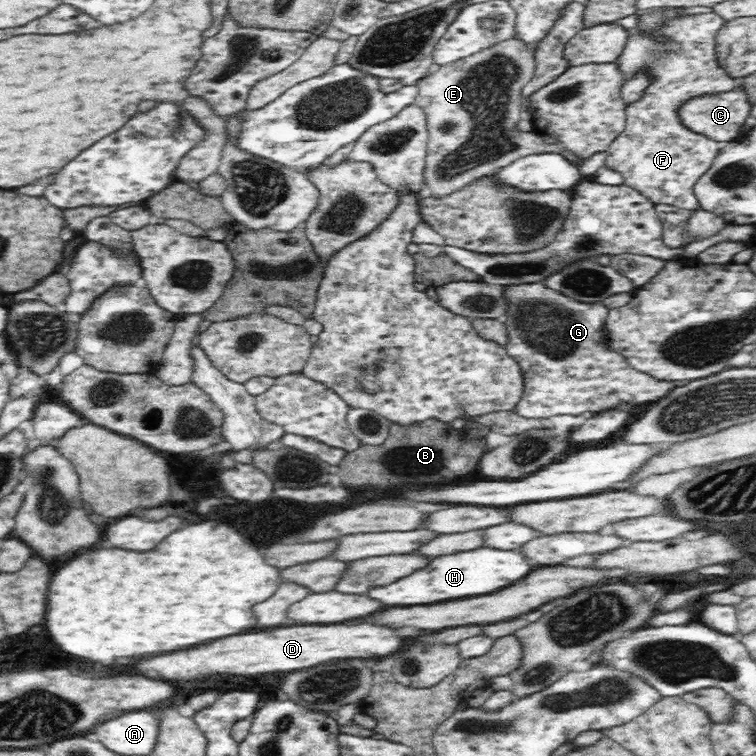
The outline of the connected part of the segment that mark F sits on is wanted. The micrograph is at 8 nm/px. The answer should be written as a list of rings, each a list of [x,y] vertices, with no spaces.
[[[714,11],[692,15],[660,14],[651,25],[648,25],[641,15],[638,15],[630,25],[624,25],[623,21],[608,23],[612,27],[620,25],[623,32],[626,32],[622,54],[619,54],[614,62],[618,65],[623,78],[646,77],[650,79],[650,84],[644,90],[644,96],[640,100],[630,102],[625,107],[626,125],[605,150],[608,153],[605,164],[623,176],[624,185],[638,191],[652,204],[696,210],[699,204],[694,196],[693,186],[707,170],[710,170],[718,154],[727,145],[727,142],[716,142],[707,136],[686,129],[679,122],[675,112],[679,104],[684,99],[691,98],[692,95],[720,93],[743,88],[745,81],[743,77],[734,78],[730,75],[728,70],[721,65],[717,55],[717,34],[725,23]]]

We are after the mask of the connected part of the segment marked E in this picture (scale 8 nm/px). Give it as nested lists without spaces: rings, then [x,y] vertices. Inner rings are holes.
[[[516,35],[510,38],[502,39],[500,42],[491,43],[490,46],[478,50],[466,58],[461,58],[456,60],[456,62],[451,62],[440,66],[438,70],[434,73],[429,73],[426,75],[426,78],[423,78],[418,84],[419,89],[418,98],[416,98],[415,105],[417,105],[425,114],[427,119],[427,130],[428,130],[428,150],[425,159],[425,169],[422,172],[422,188],[423,191],[422,197],[430,197],[431,200],[441,201],[446,197],[449,197],[452,193],[457,193],[459,190],[465,188],[470,184],[473,184],[474,181],[480,181],[484,177],[490,176],[494,170],[508,166],[512,162],[519,160],[520,158],[525,158],[526,156],[531,156],[534,154],[558,154],[561,158],[564,158],[569,164],[579,169],[581,166],[586,164],[588,159],[584,157],[578,157],[576,153],[572,153],[572,150],[568,150],[560,146],[558,143],[552,143],[549,139],[538,136],[536,133],[518,133],[516,132],[515,127],[518,125],[518,122],[524,117],[524,111],[522,102],[524,100],[523,89],[526,86],[527,82],[534,76],[535,73],[535,54],[533,49],[529,47],[527,42],[524,42],[522,39],[518,38]]]

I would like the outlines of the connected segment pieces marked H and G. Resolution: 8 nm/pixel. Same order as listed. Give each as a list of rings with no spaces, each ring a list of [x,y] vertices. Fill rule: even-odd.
[[[476,548],[468,552],[458,552],[450,556],[432,558],[424,568],[414,570],[406,578],[400,578],[386,586],[374,586],[368,590],[368,598],[386,604],[386,606],[410,606],[410,604],[432,604],[452,598],[466,598],[466,596],[480,596],[496,592],[518,578],[526,576],[532,566],[526,566],[526,560],[512,550],[488,550]]]
[[[524,282],[524,283],[514,283],[514,284],[504,284],[500,285],[502,287],[502,300],[504,304],[504,314],[507,316],[506,321],[503,323],[506,327],[506,344],[504,344],[508,356],[518,363],[519,370],[522,370],[522,380],[524,385],[524,390],[522,398],[514,404],[512,412],[516,413],[518,416],[527,419],[547,419],[549,416],[556,416],[556,414],[572,414],[572,416],[577,416],[580,412],[600,412],[600,410],[608,410],[608,408],[614,408],[618,406],[620,402],[630,402],[630,404],[640,404],[640,402],[654,402],[658,398],[662,398],[662,394],[668,394],[670,386],[683,385],[683,382],[678,382],[678,384],[666,384],[666,382],[660,382],[650,378],[649,374],[639,373],[634,370],[630,363],[618,351],[612,349],[608,342],[601,337],[601,331],[604,329],[606,317],[608,314],[608,309],[601,304],[588,304],[585,302],[576,302],[570,297],[564,296],[551,288],[544,285],[543,282]]]

